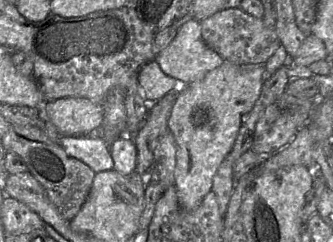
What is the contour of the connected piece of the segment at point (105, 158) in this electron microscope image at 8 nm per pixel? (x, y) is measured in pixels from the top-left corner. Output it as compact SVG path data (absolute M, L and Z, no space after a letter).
M61 136L59 144L69 156L81 160L95 173L114 169L109 142L102 136Z

